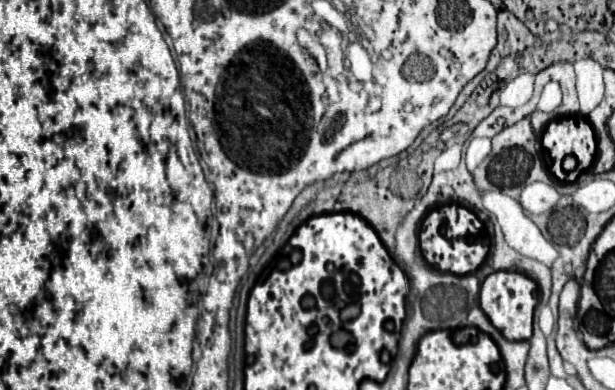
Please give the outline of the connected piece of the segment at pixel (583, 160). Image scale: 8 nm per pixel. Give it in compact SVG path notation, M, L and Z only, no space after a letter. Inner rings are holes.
M563 116L551 121L542 134L541 143L552 158L550 174L560 182L574 182L582 172L590 170L596 156L592 126L578 116ZM566 156L578 160L572 172L562 170L562 160Z

